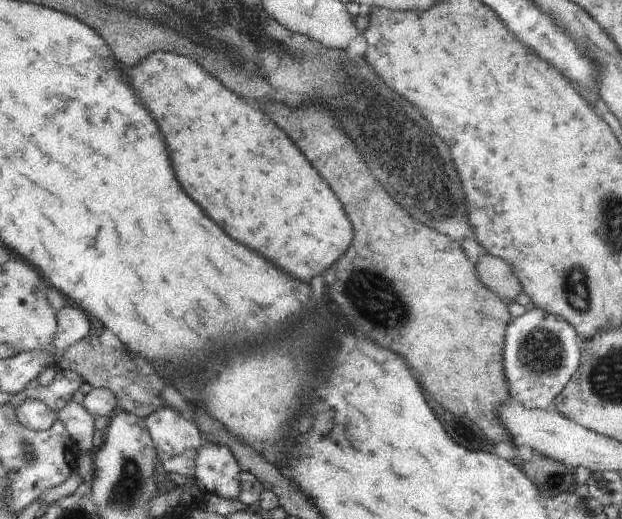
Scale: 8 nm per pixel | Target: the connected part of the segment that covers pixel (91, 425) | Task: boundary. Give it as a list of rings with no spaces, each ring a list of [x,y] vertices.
[[[72,400],[66,408],[59,413],[59,418],[66,422],[72,438],[78,442],[83,451],[94,454],[94,434],[96,434],[96,417],[86,410],[78,400]]]

